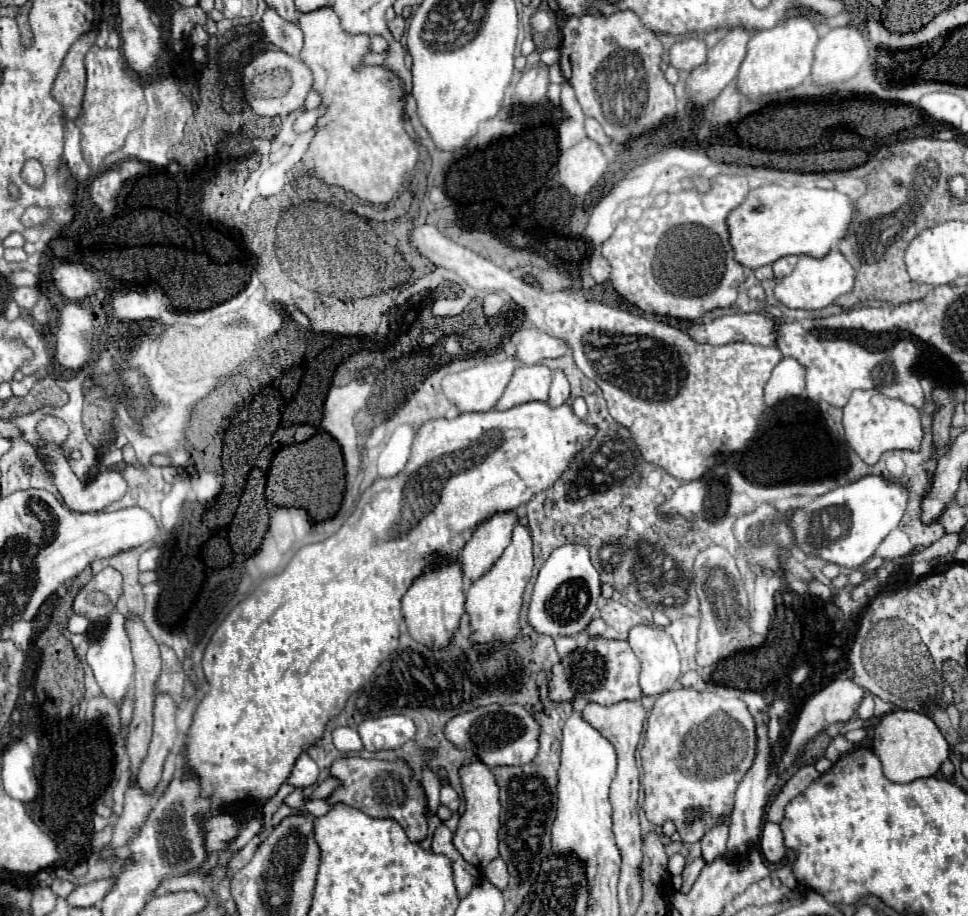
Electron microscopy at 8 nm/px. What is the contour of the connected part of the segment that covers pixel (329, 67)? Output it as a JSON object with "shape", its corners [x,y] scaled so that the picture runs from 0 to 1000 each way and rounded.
{"shape":[[[331,9],[318,15],[308,17],[310,31],[314,35],[314,52],[310,66],[322,76],[324,94],[322,98],[333,105],[331,116],[337,120],[335,127],[326,133],[326,148],[322,151],[314,172],[304,181],[304,199],[318,188],[322,194],[339,201],[351,203],[357,210],[368,212],[370,216],[384,223],[401,223],[411,214],[417,192],[432,177],[432,162],[417,142],[417,94],[415,87],[397,72],[374,72],[374,63],[382,59],[382,39],[378,37],[360,37],[353,35],[351,22],[343,9]]]}

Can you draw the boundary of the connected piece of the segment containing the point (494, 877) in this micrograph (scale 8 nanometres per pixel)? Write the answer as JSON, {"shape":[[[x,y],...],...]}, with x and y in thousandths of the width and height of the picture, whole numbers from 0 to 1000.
{"shape":[[[510,937],[502,948],[500,948],[500,956],[504,959],[504,963],[508,967],[512,967],[514,972],[523,972],[525,967],[525,950],[523,950],[523,941],[519,937]]]}

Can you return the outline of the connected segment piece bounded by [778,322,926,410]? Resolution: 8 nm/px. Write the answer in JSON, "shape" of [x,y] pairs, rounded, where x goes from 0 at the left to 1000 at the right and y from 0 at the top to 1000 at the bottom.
{"shape":[[[812,352],[808,358],[808,371],[804,380],[814,391],[826,395],[833,404],[833,432],[839,439],[855,439],[862,445],[870,445],[882,426],[907,426],[913,432],[930,434],[944,445],[955,445],[957,434],[950,421],[950,415],[942,408],[946,393],[946,378],[940,371],[930,371],[924,380],[913,384],[897,384],[893,378],[878,371],[849,371],[843,369],[837,360],[831,360],[824,352]]]}

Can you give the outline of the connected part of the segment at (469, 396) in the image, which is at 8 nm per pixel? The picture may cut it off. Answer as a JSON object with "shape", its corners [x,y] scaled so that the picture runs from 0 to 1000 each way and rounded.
{"shape":[[[525,391],[510,397],[494,397],[486,404],[463,410],[457,417],[461,434],[475,450],[504,450],[517,437],[535,393]]]}

